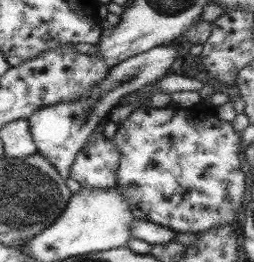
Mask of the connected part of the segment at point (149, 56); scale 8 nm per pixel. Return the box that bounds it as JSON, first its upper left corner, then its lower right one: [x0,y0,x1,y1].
[27,44,177,181]

